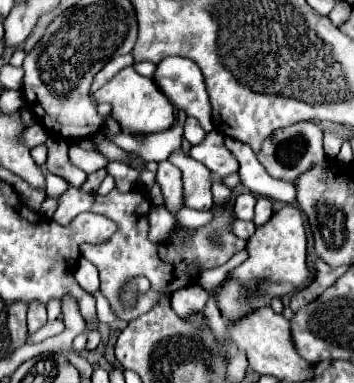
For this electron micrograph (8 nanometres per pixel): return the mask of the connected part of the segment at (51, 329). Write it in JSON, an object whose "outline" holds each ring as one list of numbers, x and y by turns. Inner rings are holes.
{"outline":[[62,320,48,321,42,328,33,334,28,334,25,343,35,344,45,340,48,337,56,336,64,331,64,322]]}

